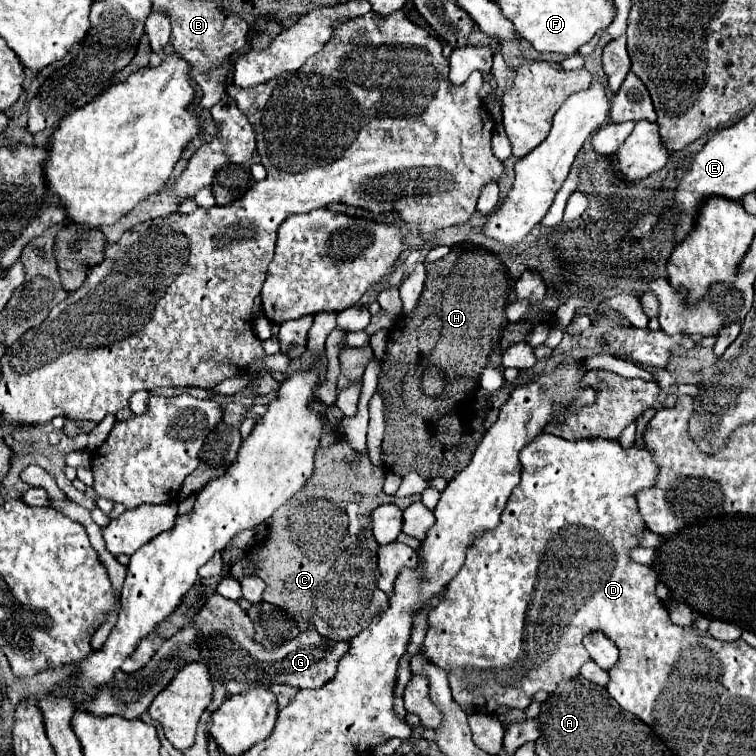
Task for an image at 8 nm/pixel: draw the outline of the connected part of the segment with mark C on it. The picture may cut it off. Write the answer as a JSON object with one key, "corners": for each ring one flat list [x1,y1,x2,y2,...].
{"corners":[[338,441,326,449,318,449,316,451,316,469,314,469,314,475,312,475,312,481,308,481,308,485,296,495,292,497,292,501,288,501,288,505,280,507,274,517,272,517,272,527,270,527,270,535,268,535,268,541,264,545,258,545,254,549,254,557,260,565,258,569,258,577,268,585,268,589,264,591,264,601,284,609,296,623,298,623,298,629,304,631,308,625,314,625,314,629,324,637,324,639,330,639,330,641,350,641,352,637,356,637,356,633,360,633,360,629,364,629,364,625,368,625,368,621,372,619,372,615,380,613,380,609,386,609,388,605,388,595,384,591,378,589,376,581,380,577,378,573,378,565,376,565,376,549,378,549,378,543,372,541,372,535,368,535,368,525,372,523,370,519,370,513,372,509,376,509,378,505,382,503,392,503,394,497,386,495,382,491,382,483,384,483,384,471,382,469,374,469,372,467,372,461,370,457,366,455,360,455,358,451,354,451,346,441]]}

